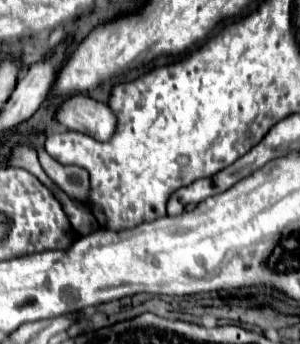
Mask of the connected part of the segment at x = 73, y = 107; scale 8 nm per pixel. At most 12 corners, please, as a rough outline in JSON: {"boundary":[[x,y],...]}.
{"boundary":[[70,97],[58,121],[70,131],[110,141],[114,111],[90,97]]}

